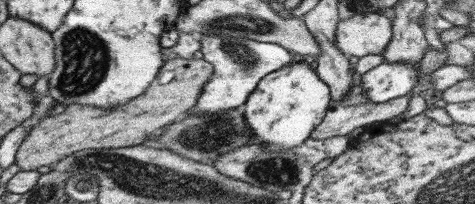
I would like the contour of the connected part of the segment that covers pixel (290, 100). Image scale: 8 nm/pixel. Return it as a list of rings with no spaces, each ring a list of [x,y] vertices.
[[[306,61],[285,65],[257,82],[243,104],[243,119],[251,142],[267,145],[269,151],[283,151],[301,145],[310,131],[321,123],[325,111],[333,104],[329,86],[315,75]]]

